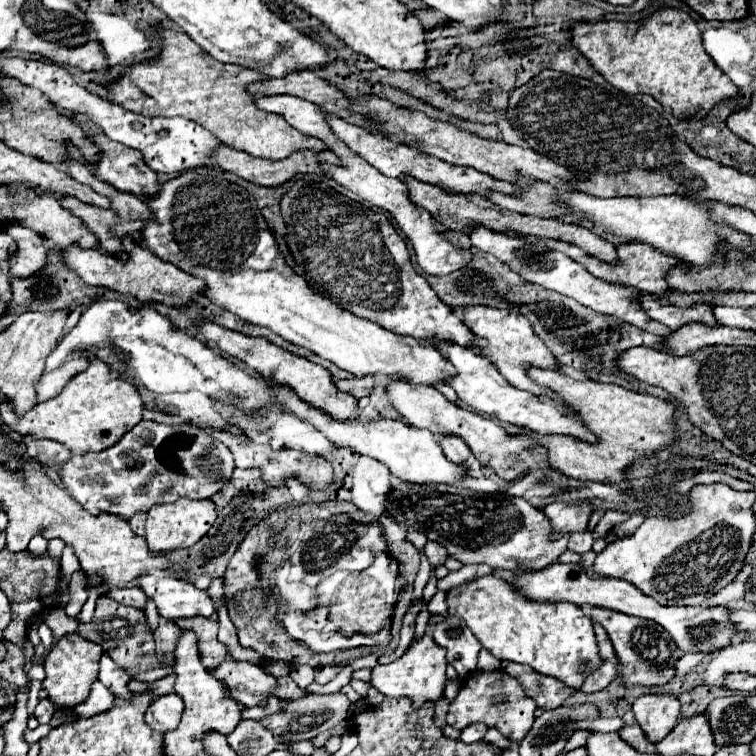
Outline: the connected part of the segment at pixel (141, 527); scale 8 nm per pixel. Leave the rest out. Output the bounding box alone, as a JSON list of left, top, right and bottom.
[129,513,147,536]

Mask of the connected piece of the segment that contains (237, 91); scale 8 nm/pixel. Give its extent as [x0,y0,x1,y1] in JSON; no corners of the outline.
[109,29,327,161]

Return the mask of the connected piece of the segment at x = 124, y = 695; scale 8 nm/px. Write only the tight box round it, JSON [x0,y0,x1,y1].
[99,655,133,701]

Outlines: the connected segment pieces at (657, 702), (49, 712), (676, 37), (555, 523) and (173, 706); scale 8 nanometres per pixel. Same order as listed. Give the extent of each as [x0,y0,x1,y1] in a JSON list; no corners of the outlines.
[[633,695,681,743],[35,699,55,725],[573,9,739,119],[543,501,591,539],[145,693,183,733]]

